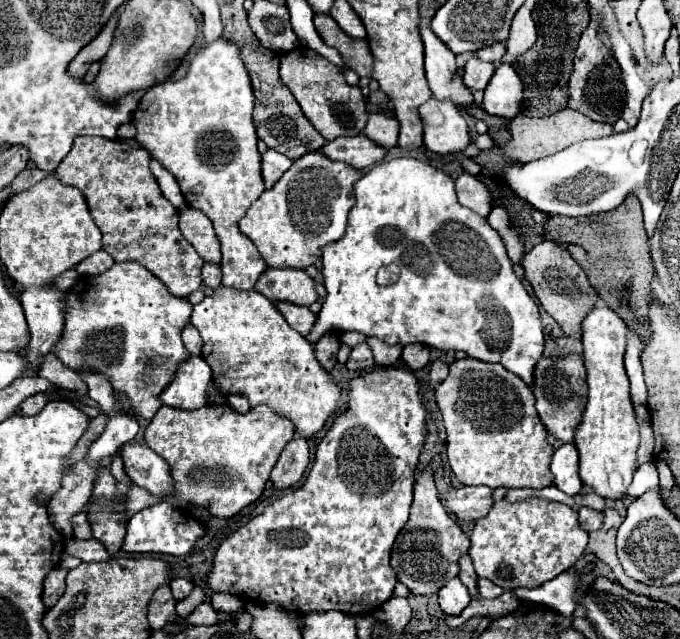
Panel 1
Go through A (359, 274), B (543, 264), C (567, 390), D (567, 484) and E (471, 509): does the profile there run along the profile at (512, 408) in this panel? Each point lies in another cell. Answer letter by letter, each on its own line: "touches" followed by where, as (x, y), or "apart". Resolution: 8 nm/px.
A: touches (501, 365)
B: apart
C: touches (537, 410)
D: touches (548, 466)
E: touches (477, 484)

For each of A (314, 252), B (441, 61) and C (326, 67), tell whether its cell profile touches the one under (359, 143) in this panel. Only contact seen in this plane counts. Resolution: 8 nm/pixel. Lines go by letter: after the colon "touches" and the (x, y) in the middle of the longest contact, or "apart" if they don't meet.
A: touches (340, 161)
B: apart
C: touches (344, 136)

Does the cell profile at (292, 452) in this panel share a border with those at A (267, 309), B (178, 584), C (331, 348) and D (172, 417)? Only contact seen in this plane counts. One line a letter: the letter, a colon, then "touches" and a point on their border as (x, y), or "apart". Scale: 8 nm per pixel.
A: touches (301, 436)
B: apart
C: apart
D: touches (279, 455)

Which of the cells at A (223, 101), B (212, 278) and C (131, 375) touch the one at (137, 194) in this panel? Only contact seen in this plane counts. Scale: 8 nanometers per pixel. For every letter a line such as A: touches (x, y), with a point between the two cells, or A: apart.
A: touches (146, 150)
B: touches (201, 274)
C: touches (153, 275)

